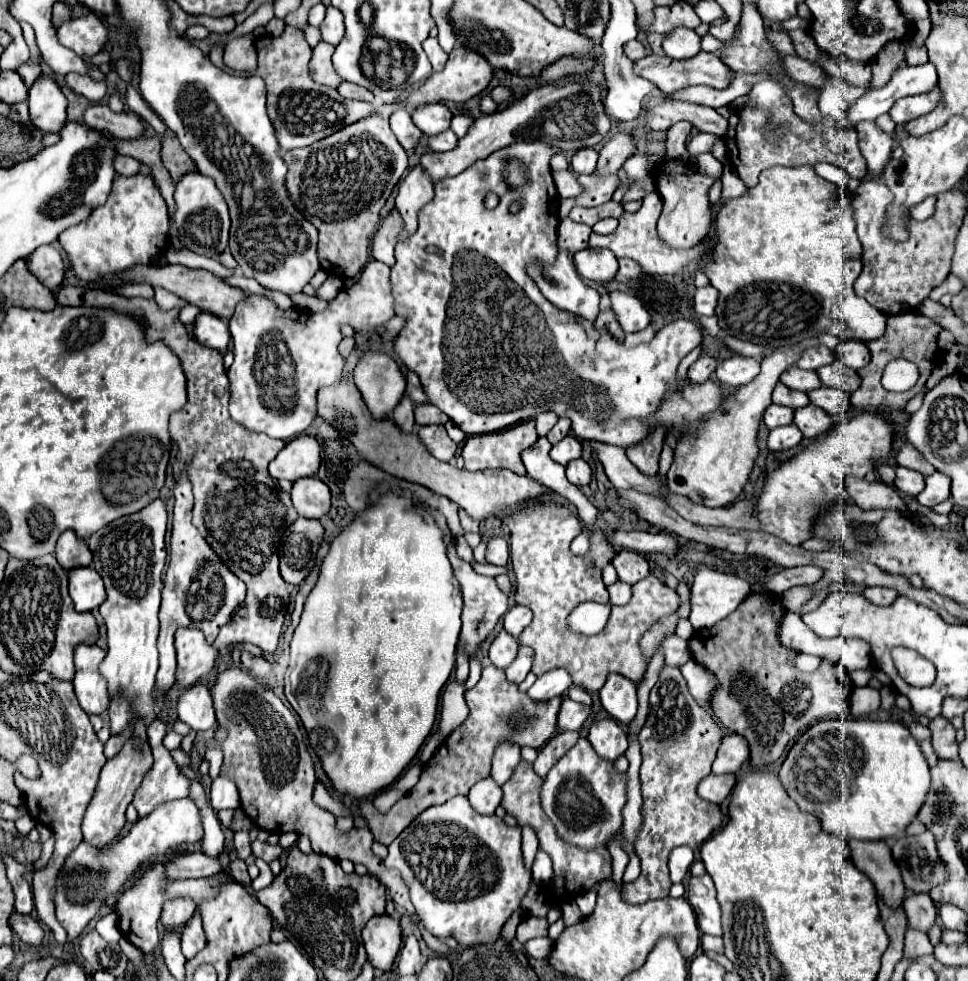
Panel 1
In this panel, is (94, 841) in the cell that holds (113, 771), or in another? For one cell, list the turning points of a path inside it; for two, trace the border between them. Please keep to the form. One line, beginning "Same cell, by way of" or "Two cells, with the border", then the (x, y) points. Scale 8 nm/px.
Same cell, by way of (107, 820), (109, 832)

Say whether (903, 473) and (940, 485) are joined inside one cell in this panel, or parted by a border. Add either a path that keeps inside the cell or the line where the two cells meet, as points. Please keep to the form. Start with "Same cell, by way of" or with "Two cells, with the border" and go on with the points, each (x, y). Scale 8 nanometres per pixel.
Two cells, with the border (915, 500), (917, 498), (917, 495), (919, 495), (919, 493), (921, 493), (921, 491), (923, 491), (924, 489), (925, 476)

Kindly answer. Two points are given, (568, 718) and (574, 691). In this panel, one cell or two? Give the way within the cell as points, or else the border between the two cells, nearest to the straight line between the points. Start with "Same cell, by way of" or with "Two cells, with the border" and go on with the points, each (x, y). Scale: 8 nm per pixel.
Two cells, with the border (567, 696), (570, 699), (572, 699), (572, 701), (576, 701), (576, 703), (581, 703), (582, 705), (586, 705), (586, 707), (591, 707)

